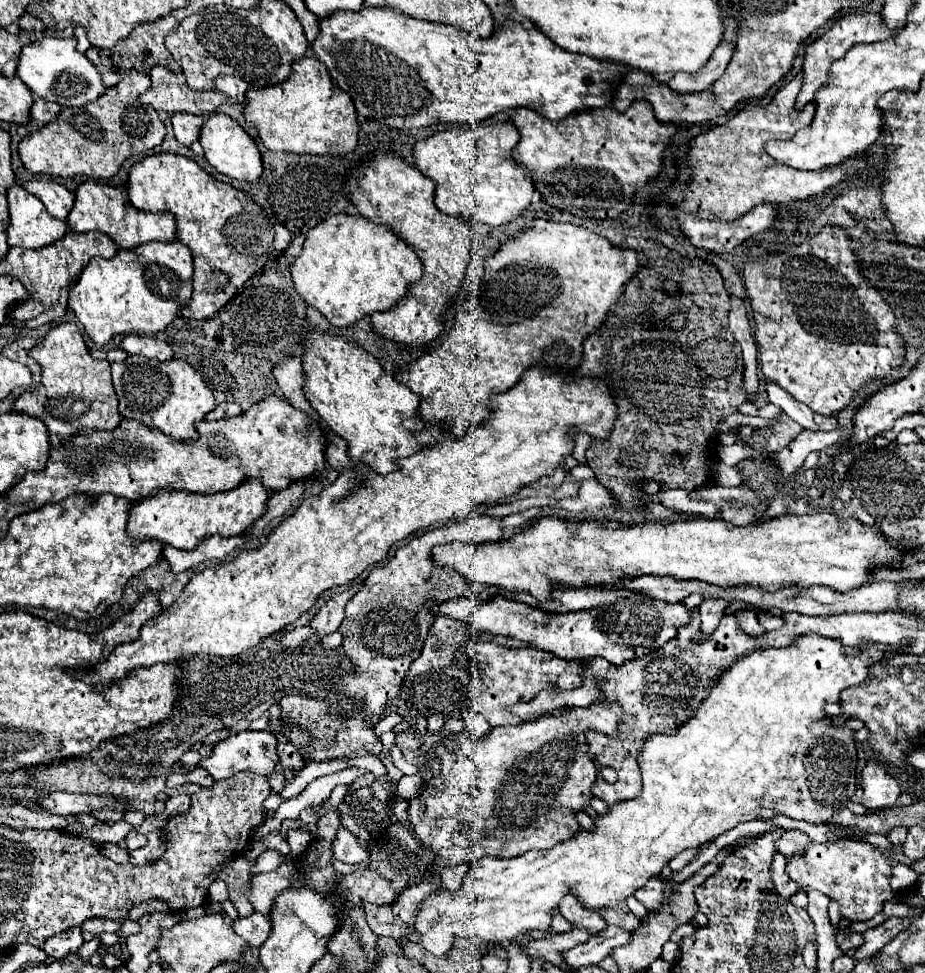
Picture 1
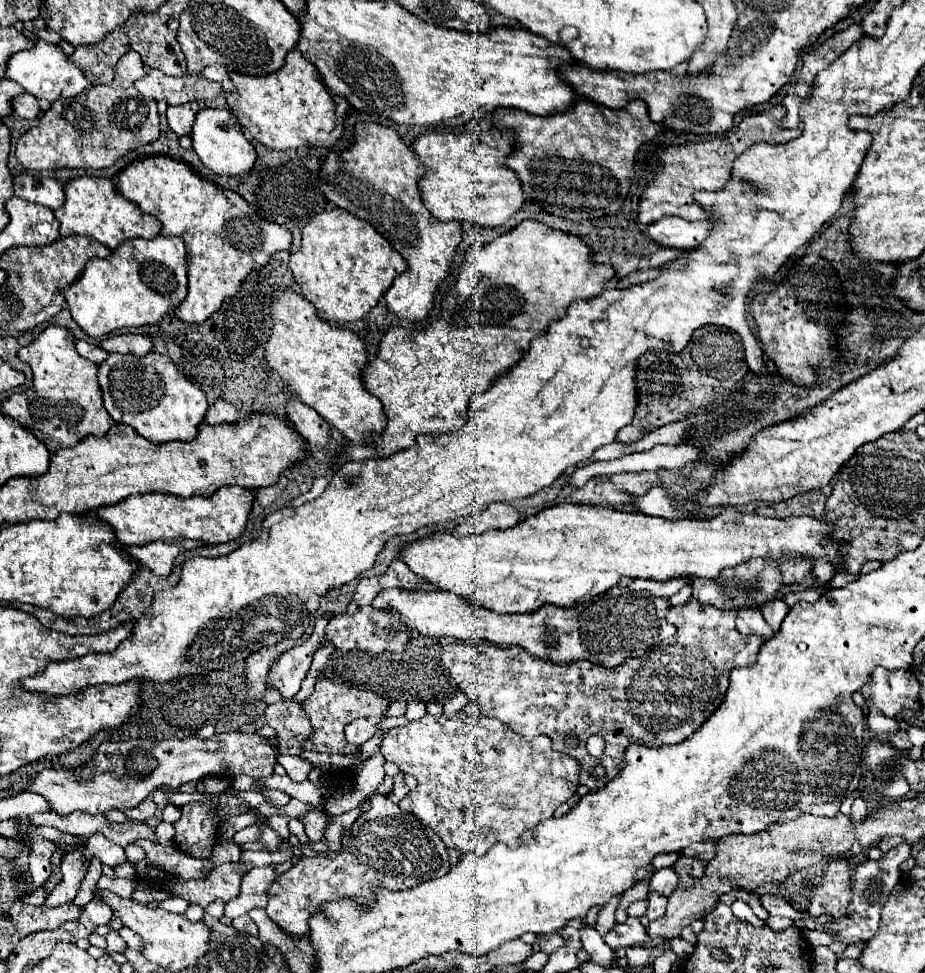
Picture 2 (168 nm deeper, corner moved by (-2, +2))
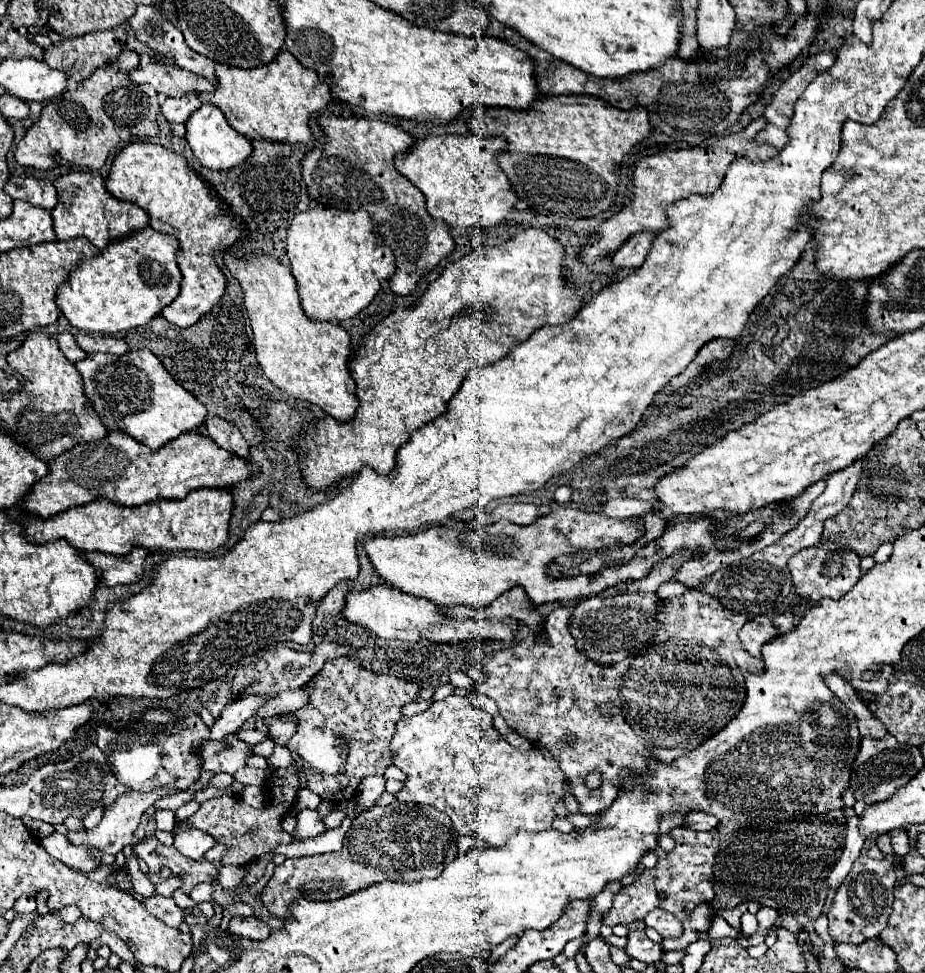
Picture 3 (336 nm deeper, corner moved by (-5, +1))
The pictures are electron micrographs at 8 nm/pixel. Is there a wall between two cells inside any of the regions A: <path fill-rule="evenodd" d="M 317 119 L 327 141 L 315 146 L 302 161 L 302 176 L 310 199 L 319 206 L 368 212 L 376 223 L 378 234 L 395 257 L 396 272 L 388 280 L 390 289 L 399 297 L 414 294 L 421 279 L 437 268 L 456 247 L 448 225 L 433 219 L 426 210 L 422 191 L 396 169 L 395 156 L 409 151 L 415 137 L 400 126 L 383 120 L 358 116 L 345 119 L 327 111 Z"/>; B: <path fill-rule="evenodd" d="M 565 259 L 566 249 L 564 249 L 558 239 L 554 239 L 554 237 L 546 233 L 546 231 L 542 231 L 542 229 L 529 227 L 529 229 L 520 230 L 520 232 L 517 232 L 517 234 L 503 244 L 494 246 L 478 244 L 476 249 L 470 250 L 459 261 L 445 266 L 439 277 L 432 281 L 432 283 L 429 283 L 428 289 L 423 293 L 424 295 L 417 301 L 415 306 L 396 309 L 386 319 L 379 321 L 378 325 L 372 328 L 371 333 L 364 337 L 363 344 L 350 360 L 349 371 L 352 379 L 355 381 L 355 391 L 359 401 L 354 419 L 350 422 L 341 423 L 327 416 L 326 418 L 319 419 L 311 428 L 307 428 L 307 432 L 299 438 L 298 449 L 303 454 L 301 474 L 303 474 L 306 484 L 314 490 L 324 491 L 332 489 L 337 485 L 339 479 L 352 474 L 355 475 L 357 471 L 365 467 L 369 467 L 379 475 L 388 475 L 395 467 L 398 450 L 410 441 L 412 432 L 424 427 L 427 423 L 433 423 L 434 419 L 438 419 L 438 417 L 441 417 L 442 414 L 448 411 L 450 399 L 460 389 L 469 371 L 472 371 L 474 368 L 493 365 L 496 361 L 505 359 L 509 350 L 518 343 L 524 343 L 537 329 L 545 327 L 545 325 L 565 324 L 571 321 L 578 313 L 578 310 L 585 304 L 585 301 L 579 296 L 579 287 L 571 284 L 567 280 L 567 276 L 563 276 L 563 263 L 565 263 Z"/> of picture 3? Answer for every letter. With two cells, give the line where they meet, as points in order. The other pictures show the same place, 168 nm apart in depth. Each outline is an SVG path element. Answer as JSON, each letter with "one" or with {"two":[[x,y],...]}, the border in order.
{"A":"one","B":"one"}

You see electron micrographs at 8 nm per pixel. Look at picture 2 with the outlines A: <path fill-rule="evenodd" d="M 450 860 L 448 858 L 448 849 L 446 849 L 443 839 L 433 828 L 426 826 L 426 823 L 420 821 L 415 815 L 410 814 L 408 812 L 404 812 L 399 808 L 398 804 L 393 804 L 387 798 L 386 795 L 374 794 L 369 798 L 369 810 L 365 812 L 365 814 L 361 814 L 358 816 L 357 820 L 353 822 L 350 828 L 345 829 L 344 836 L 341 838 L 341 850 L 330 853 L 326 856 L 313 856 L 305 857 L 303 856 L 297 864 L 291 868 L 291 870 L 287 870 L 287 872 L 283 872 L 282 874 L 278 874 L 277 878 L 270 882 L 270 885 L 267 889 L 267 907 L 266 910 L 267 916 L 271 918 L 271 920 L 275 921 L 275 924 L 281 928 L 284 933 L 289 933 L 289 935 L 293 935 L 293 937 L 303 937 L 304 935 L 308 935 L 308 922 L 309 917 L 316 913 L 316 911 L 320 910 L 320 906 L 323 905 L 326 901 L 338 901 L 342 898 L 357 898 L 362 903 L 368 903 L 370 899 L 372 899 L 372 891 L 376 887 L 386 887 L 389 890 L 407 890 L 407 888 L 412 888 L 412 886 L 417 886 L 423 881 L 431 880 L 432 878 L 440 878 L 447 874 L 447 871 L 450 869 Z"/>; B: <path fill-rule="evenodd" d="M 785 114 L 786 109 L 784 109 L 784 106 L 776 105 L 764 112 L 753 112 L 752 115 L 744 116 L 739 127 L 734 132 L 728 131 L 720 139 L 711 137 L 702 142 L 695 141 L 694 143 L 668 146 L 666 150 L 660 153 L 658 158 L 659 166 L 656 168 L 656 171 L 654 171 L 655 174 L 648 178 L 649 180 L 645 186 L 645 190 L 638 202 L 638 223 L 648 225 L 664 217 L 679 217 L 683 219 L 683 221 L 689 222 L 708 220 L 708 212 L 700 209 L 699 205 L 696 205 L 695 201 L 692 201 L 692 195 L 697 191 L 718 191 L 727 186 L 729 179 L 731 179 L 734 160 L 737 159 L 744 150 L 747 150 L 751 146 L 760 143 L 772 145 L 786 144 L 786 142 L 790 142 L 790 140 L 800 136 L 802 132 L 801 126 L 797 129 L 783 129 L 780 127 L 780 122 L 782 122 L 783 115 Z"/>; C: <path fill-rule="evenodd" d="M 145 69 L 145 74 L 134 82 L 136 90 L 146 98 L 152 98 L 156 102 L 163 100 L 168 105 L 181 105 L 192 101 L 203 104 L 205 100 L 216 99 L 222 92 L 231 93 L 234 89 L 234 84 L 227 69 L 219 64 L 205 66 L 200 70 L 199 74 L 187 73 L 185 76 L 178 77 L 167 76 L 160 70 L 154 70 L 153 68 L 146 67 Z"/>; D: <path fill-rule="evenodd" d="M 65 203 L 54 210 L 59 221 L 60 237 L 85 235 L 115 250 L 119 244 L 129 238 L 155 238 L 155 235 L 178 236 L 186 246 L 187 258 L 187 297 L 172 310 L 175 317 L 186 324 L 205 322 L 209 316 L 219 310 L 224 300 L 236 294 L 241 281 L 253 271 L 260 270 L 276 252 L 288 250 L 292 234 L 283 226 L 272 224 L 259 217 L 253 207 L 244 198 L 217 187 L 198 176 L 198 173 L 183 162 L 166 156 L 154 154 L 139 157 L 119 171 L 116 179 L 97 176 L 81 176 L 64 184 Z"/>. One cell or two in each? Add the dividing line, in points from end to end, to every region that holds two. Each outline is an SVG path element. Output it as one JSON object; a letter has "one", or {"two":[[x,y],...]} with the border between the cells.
{"A":"one","B":"one","C":{"two":[[199,73],[207,79],[215,81],[224,91]]},"D":{"two":[[115,180],[116,189],[124,197],[143,212],[158,219],[161,225],[160,234]]}}

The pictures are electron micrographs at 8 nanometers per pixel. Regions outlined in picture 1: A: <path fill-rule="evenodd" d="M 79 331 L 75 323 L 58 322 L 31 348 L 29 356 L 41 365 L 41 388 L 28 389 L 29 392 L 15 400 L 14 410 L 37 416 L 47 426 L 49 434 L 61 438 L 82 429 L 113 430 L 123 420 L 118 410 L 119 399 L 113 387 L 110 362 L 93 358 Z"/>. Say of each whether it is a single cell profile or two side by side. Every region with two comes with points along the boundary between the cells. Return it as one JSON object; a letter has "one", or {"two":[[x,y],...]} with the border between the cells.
{"A":"one"}

